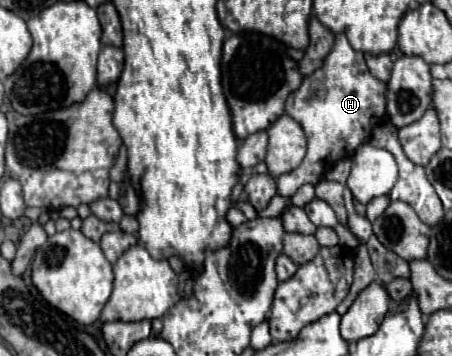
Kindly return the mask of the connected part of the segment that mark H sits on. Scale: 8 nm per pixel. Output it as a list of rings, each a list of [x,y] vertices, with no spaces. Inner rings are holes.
[[[335,35],[335,45],[323,65],[311,77],[305,77],[303,85],[287,99],[285,113],[303,127],[307,137],[307,155],[297,169],[277,177],[279,195],[291,197],[303,183],[317,183],[327,167],[351,157],[359,145],[369,141],[373,127],[377,127],[387,115],[385,91],[387,83],[369,73],[363,53],[355,51],[345,35]],[[311,85],[321,85],[323,89],[315,95],[311,93]]]

